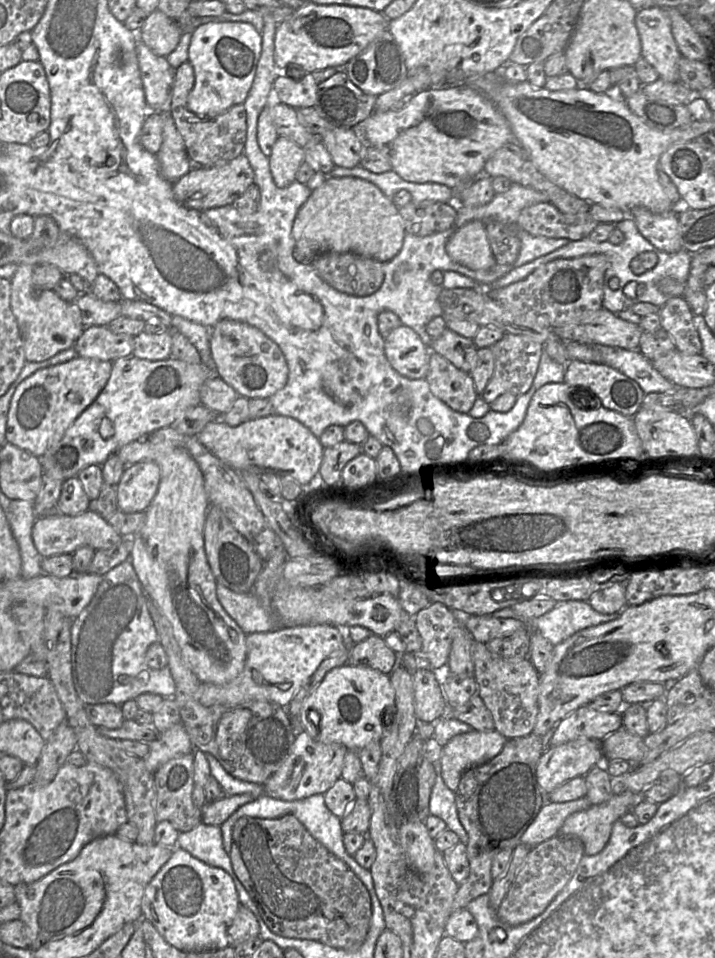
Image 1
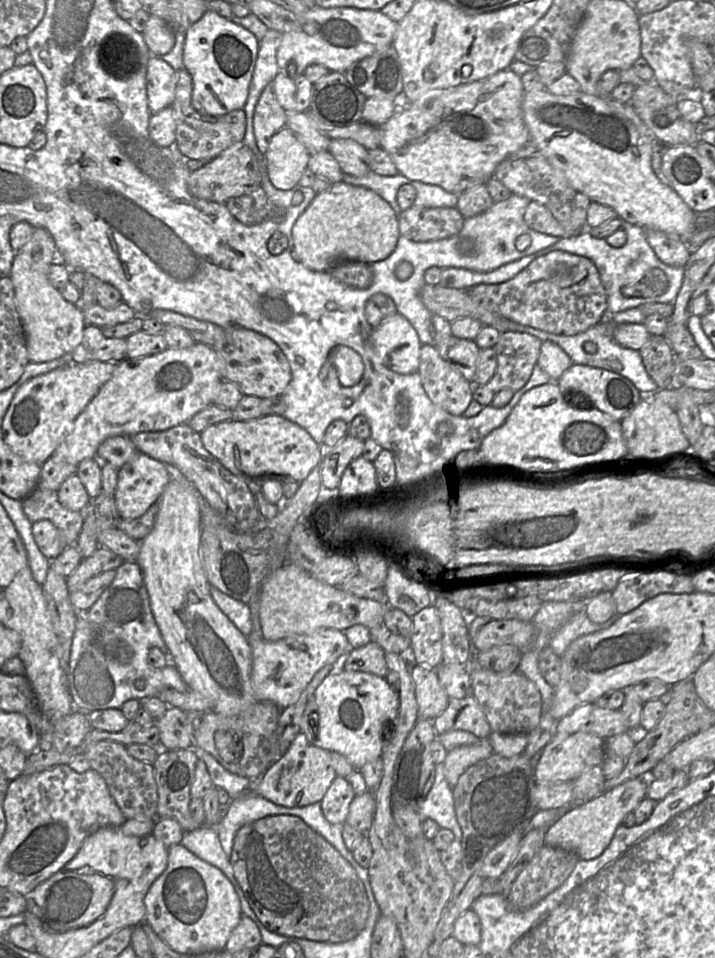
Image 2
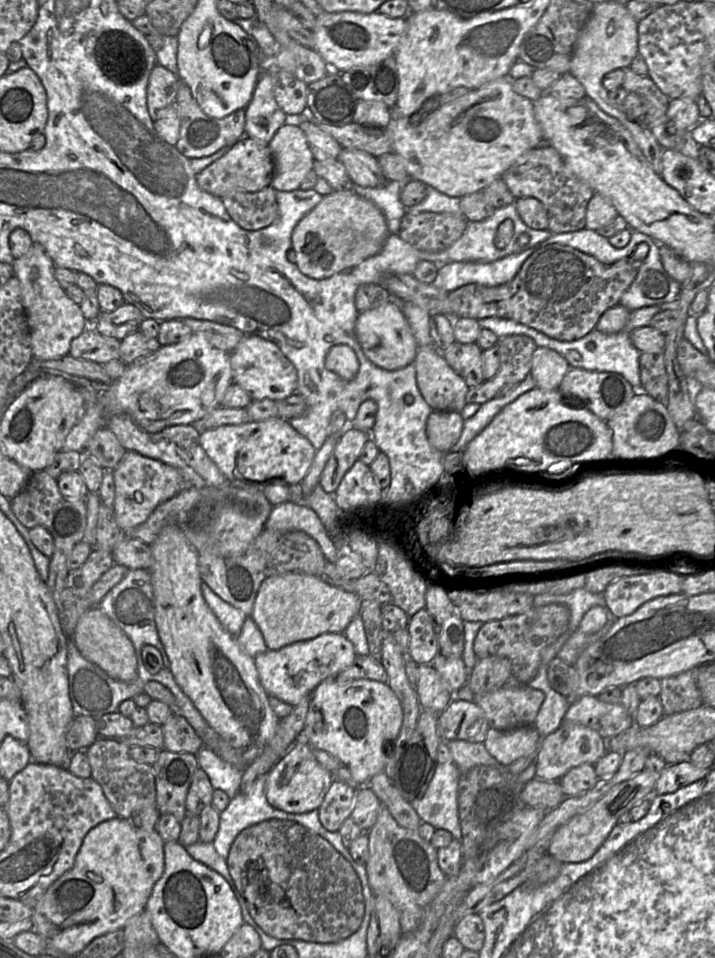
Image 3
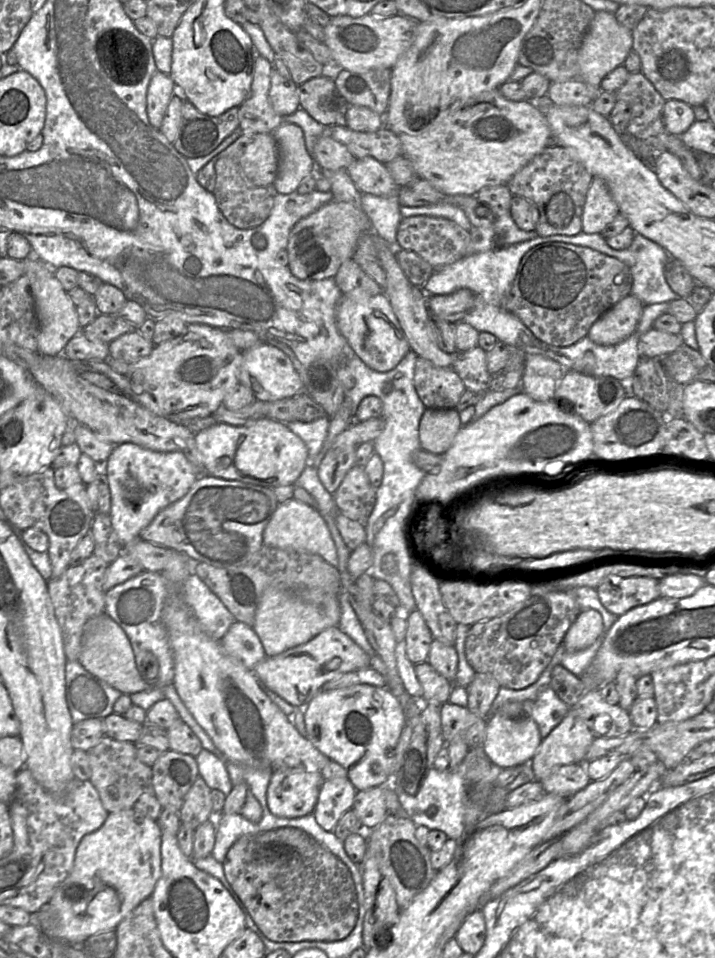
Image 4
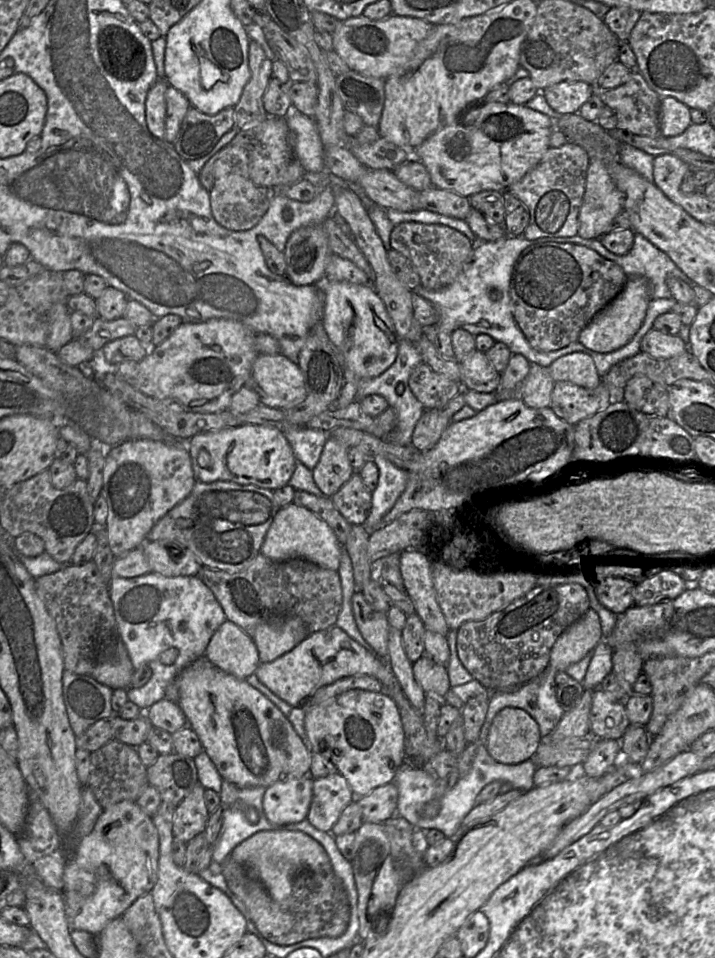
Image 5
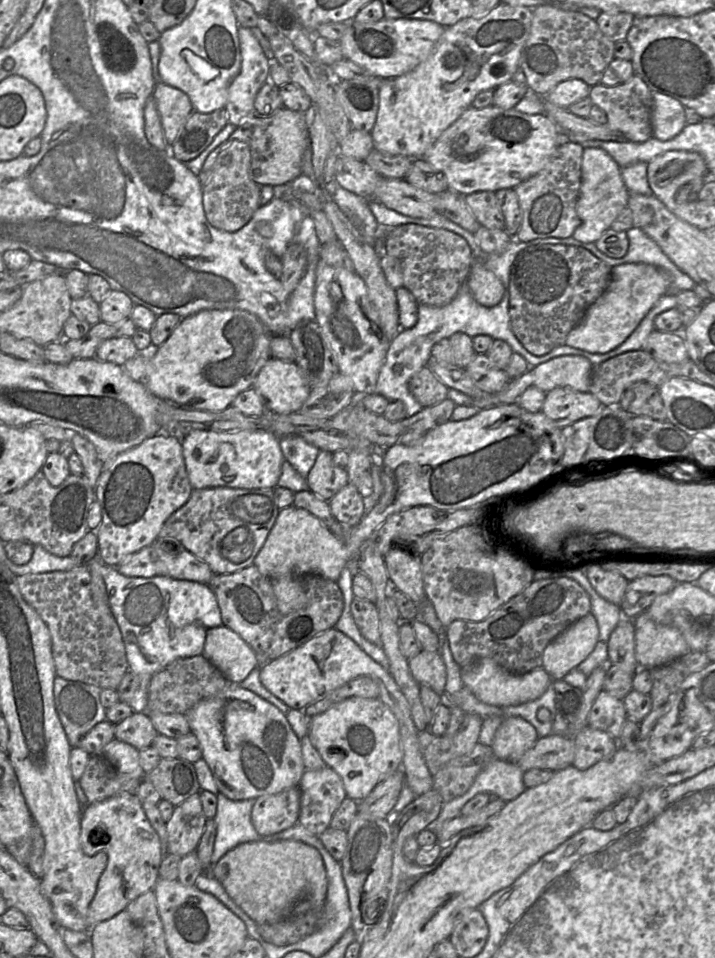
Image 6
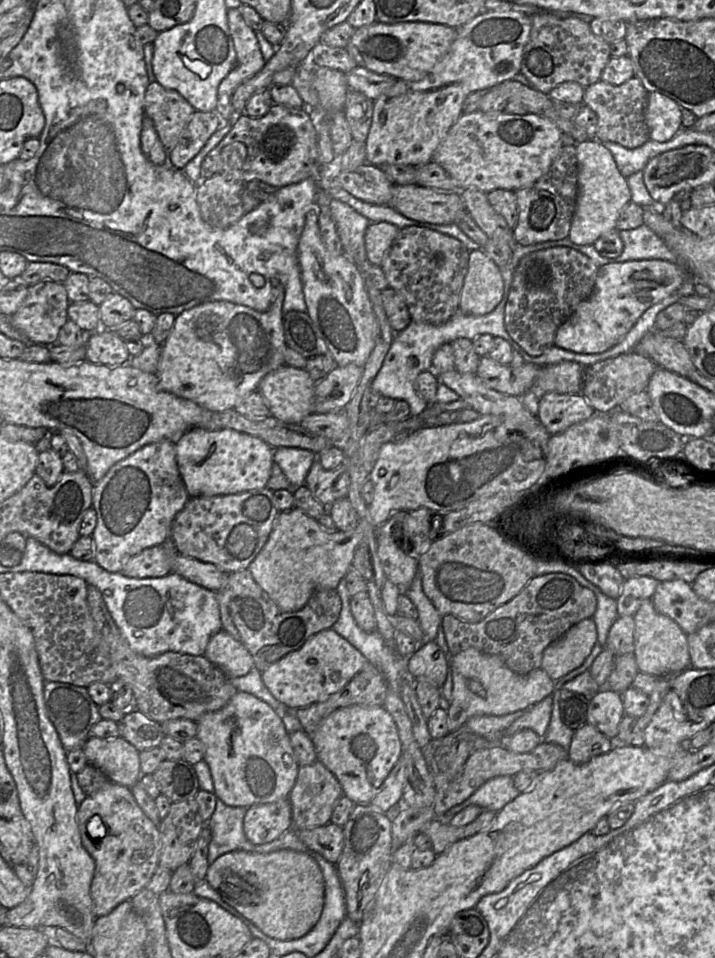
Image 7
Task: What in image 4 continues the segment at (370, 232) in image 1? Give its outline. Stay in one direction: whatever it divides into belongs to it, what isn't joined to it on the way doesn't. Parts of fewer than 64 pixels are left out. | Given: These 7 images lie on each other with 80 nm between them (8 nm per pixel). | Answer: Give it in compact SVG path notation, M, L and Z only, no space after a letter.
M331 201L298 221L290 231L288 268L298 279L316 281L333 278L346 260L352 259L358 240L365 232L369 219L363 210L353 205Z

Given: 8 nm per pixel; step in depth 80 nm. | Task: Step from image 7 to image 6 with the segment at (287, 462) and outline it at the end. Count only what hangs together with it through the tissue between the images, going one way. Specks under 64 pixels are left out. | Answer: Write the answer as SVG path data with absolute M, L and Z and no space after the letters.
M300 435L280 437L280 448L285 461L304 478L315 464L320 450L307 443Z

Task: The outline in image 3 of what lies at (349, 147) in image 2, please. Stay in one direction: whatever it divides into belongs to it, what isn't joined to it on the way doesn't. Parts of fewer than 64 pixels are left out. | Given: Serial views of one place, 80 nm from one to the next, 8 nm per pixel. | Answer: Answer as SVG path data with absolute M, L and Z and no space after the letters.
M343 148L338 160L344 165L350 180L362 187L379 187L387 180L377 158L367 152Z

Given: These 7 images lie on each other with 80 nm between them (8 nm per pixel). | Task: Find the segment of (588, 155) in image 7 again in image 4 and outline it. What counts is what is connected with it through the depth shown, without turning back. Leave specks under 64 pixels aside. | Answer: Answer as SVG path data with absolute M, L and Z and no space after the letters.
M593 177L588 189L582 213L582 232L601 233L620 212L605 181Z

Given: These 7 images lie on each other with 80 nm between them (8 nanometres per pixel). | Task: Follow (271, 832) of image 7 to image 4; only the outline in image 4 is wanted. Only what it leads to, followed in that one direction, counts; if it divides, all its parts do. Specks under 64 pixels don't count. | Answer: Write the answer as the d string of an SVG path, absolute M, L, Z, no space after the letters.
M304 767L273 771L266 792L270 812L281 818L297 818L312 814L324 781L320 772L307 772Z

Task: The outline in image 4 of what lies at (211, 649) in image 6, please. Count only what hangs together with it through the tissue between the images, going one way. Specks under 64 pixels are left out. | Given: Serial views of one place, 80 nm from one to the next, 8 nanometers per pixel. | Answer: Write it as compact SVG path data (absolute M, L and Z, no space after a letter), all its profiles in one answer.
M235 621L220 639L223 651L238 659L245 667L254 670L265 657L265 650L253 627Z

